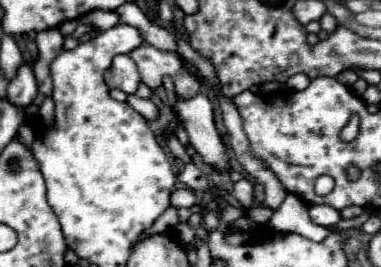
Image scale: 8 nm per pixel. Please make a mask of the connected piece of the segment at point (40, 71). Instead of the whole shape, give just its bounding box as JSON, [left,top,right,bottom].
[34,30,64,94]

